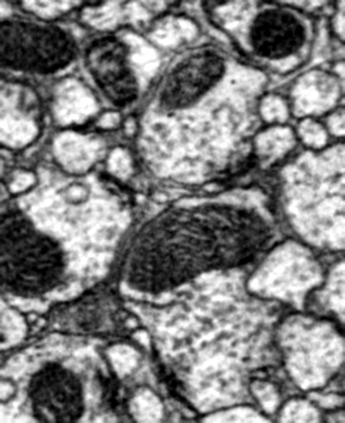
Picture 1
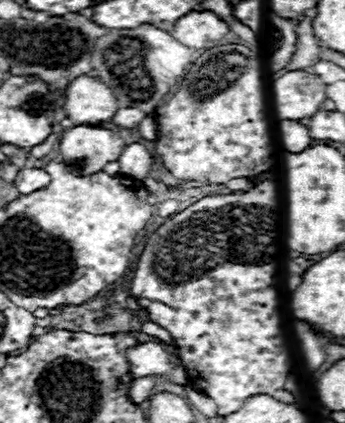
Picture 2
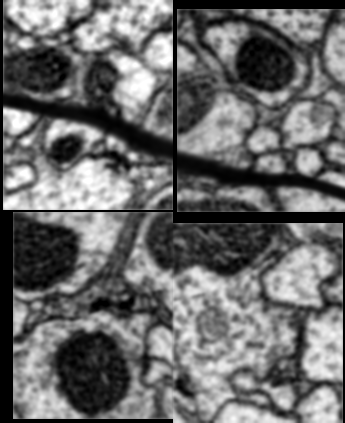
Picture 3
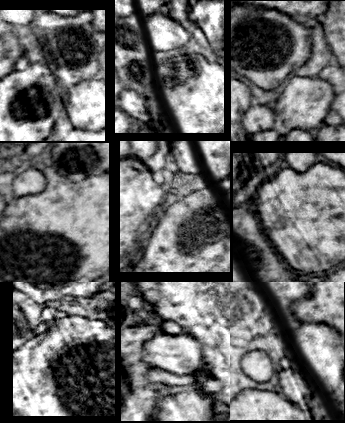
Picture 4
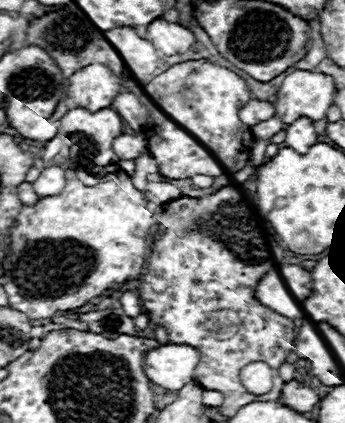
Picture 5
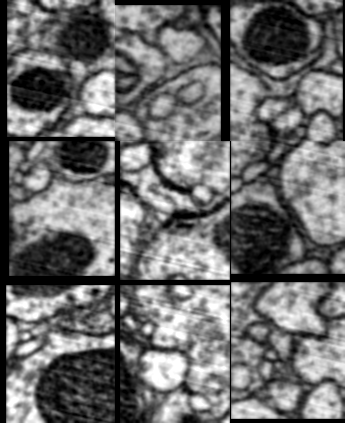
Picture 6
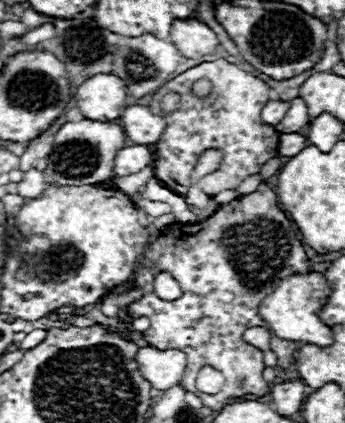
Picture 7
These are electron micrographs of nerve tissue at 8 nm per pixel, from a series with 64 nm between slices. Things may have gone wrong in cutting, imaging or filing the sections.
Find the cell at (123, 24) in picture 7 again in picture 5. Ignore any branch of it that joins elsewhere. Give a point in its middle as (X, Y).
(110, 3)

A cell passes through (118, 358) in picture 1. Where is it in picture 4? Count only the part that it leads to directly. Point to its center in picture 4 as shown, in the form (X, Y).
(180, 353)

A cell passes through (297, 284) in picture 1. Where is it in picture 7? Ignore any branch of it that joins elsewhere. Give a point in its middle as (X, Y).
(293, 312)

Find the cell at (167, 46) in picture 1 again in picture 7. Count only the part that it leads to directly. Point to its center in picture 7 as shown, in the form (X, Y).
(194, 39)

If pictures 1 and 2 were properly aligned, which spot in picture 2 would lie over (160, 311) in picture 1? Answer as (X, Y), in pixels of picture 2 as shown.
(178, 308)

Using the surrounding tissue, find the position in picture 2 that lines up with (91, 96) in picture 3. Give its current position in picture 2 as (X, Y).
(120, 68)

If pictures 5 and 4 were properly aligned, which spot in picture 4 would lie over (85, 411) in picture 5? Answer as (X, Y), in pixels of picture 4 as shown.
(93, 397)

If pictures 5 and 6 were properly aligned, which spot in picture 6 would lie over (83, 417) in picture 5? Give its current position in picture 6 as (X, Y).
(74, 418)

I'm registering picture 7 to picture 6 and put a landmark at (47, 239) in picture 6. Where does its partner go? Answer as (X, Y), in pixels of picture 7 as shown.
(39, 246)

